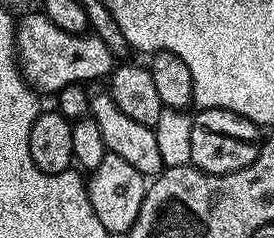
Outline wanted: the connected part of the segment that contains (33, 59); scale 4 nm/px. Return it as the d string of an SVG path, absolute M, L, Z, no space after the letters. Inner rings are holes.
M29 20L29 32L25 32L25 36L17 36L17 48L25 48L25 59L19 62L25 79L30 84L41 80L41 84L45 84L45 94L56 94L62 88L89 80L104 81L115 67L113 53L96 35L72 36L58 28L49 28L49 24L45 24L45 32L37 32L37 20ZM33 36L37 36L37 40L33 40Z

